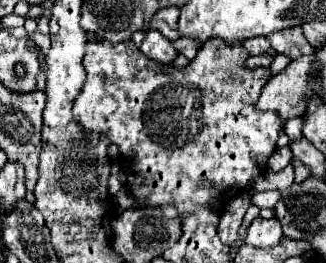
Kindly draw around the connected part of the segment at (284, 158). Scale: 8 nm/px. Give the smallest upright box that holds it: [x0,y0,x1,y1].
[268,147,290,171]

